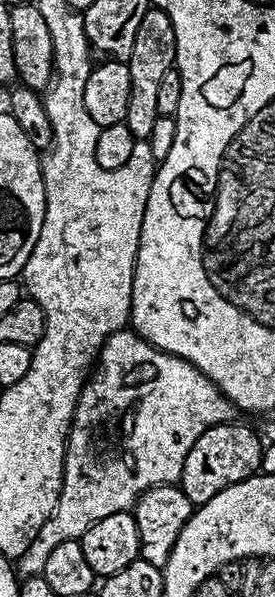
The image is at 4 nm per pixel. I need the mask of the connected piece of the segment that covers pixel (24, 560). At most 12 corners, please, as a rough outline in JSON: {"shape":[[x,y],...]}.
{"shape":[[130,328],[81,391],[63,486],[18,576],[176,484],[234,422],[196,365]]}

